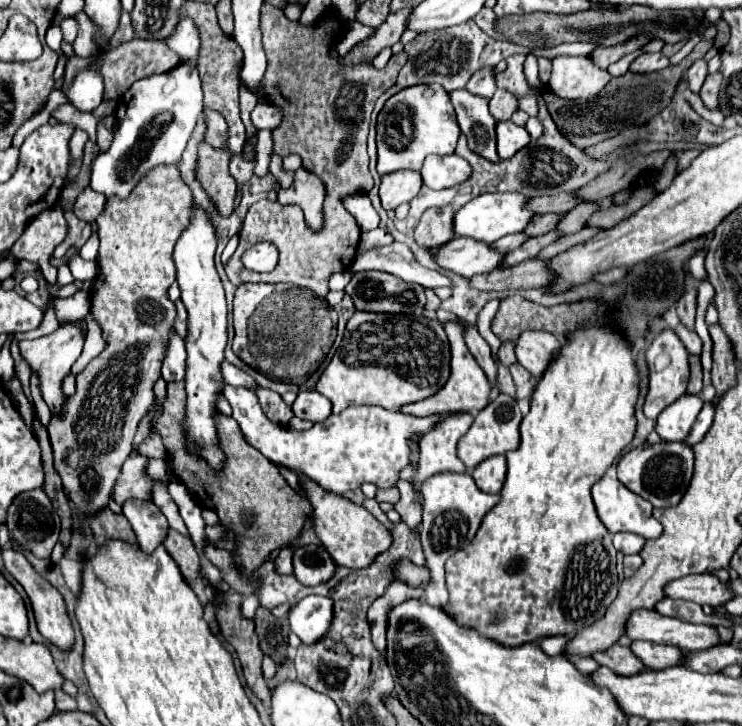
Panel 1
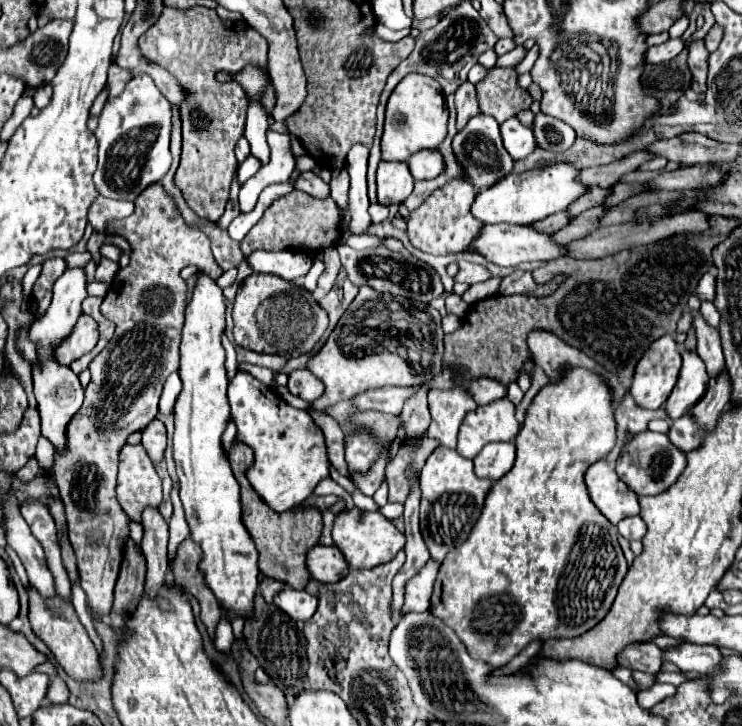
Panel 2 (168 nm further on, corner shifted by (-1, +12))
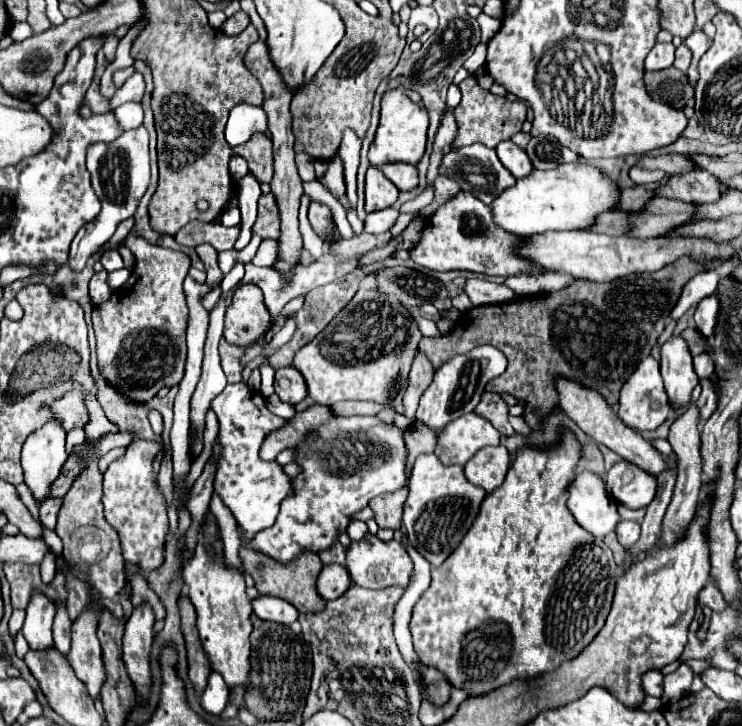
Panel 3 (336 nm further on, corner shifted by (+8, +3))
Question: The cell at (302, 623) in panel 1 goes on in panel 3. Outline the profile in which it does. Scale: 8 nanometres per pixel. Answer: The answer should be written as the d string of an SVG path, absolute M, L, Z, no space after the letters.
M261 595L251 605L253 605L253 613L265 621L291 625L299 617L299 611L291 603L287 603L285 599L279 599L279 597L263 597Z

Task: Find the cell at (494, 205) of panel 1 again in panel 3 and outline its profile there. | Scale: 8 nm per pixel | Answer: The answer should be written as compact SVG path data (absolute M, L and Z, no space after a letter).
M567 163L551 171L531 171L527 177L505 189L491 207L497 227L513 235L533 235L545 231L585 229L603 211L613 209L617 203L617 185L603 177L601 169L587 163Z

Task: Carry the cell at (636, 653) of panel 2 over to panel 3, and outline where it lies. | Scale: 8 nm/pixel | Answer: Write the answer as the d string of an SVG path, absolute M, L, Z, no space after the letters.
M651 669L649 673L643 673L641 675L641 685L643 685L647 695L661 697L661 693L663 693L663 675L661 675L661 671Z

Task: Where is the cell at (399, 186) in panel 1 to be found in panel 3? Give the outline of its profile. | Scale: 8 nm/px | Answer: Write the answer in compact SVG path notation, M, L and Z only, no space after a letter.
M379 167L367 169L367 185L365 185L365 211L381 211L391 207L399 197L399 189L383 177Z

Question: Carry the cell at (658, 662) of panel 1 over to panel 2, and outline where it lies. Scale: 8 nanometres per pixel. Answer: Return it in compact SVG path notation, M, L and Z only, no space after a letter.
M684 642L678 648L664 652L664 660L674 662L680 670L690 670L698 674L710 674L718 664L722 664L722 652L714 646L698 646Z

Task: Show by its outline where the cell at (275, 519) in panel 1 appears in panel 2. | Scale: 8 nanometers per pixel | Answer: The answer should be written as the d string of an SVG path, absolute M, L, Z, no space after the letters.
M234 444L232 452L230 452L230 466L234 472L234 478L240 484L240 502L242 502L242 522L250 534L250 538L254 540L258 552L260 552L260 572L268 578L280 580L284 584L288 584L290 588L302 590L306 588L306 584L310 582L310 572L306 568L306 554L310 548L314 548L316 544L320 544L320 536L322 536L322 514L312 508L296 508L292 512L282 512L276 514L274 510L270 510L260 498L258 494L254 494L248 478L246 478L246 468L250 466L250 462L254 460L254 454L250 452L248 446L244 444Z

